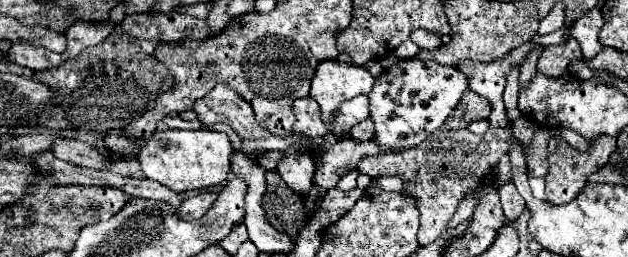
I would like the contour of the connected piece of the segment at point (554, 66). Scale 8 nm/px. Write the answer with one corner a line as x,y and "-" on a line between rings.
569,35
569,39
563,43
563,47
559,47
559,45
545,47
543,55
539,57
537,67
539,67
541,73
545,73
549,77
559,77
567,71
569,59
573,59
573,57
581,59
581,49
575,43
575,37

